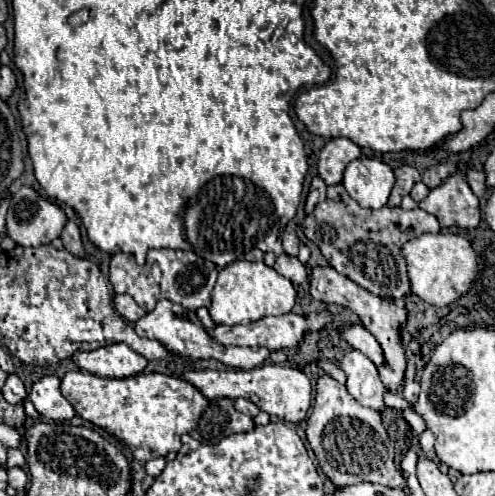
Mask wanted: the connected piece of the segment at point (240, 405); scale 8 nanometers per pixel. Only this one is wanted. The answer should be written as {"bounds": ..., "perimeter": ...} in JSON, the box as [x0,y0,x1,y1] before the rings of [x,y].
{"bounds":[235,399,259,417],"perimeter":[[[237,399],[235,401],[235,409],[245,413],[245,415],[249,415],[249,417],[257,417],[257,413],[259,413],[259,407],[255,403],[247,401],[247,399]]]}

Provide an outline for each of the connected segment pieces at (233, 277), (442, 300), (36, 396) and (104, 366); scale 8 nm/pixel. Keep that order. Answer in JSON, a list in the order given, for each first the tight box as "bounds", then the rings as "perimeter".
[{"bounds":[209,261,295,325],"perimeter":[[[235,261],[219,271],[209,313],[217,325],[243,325],[253,323],[267,315],[289,313],[293,305],[295,305],[295,289],[289,279],[285,279],[265,263]]]},{"bounds":[403,233,477,307],"perimeter":[[[453,233],[421,235],[403,245],[403,255],[407,259],[411,291],[425,303],[435,307],[451,305],[459,297],[463,297],[477,275],[477,255],[471,243],[461,235]]]},{"bounds":[29,375,75,421],"perimeter":[[[47,375],[41,381],[33,383],[31,393],[29,393],[29,401],[35,405],[35,409],[53,421],[69,421],[75,417],[75,409],[73,405],[61,395],[59,389],[61,381],[59,377]]]},{"bounds":[71,343,149,379],"perimeter":[[[125,343],[107,345],[101,349],[89,351],[89,353],[79,351],[71,359],[75,361],[75,365],[79,369],[85,369],[85,371],[99,375],[99,377],[115,377],[115,379],[137,375],[149,363],[143,355],[139,355],[137,351],[133,351]]]}]

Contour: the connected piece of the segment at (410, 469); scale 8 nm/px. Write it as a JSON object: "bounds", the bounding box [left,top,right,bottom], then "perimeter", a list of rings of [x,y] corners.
{"bounds":[401,449,417,475],"perimeter":[[[409,449],[401,461],[401,469],[405,475],[415,475],[415,467],[417,467],[417,453]]]}

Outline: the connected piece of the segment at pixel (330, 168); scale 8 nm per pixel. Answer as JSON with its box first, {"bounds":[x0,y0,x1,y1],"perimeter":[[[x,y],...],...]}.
{"bounds":[319,139,361,185],"perimeter":[[[331,139],[319,153],[319,177],[327,185],[337,185],[343,179],[343,171],[349,161],[357,159],[361,155],[361,149],[349,141],[349,139]]]}

